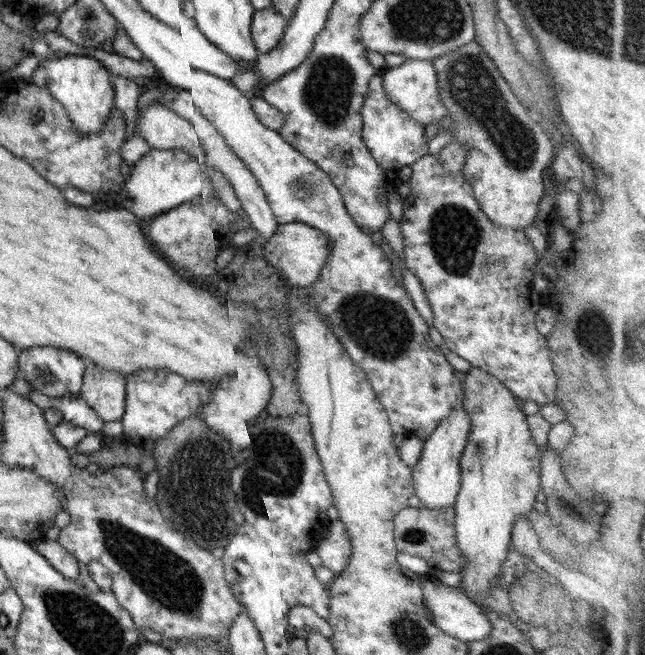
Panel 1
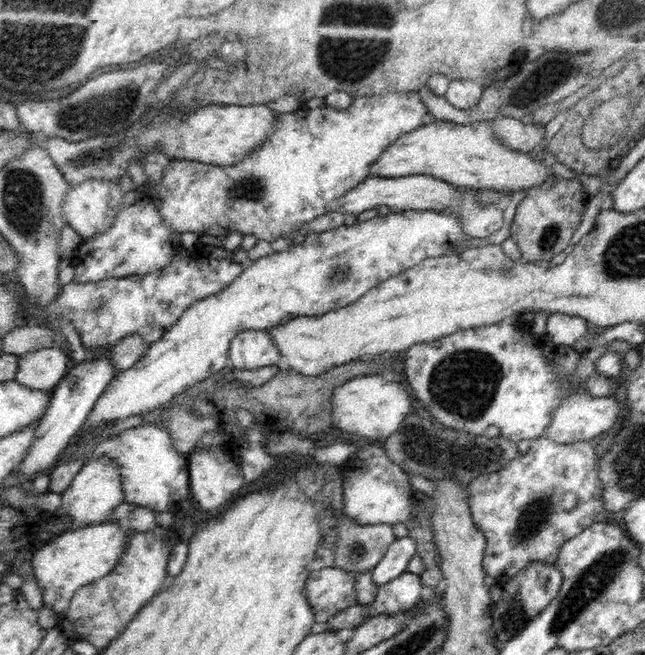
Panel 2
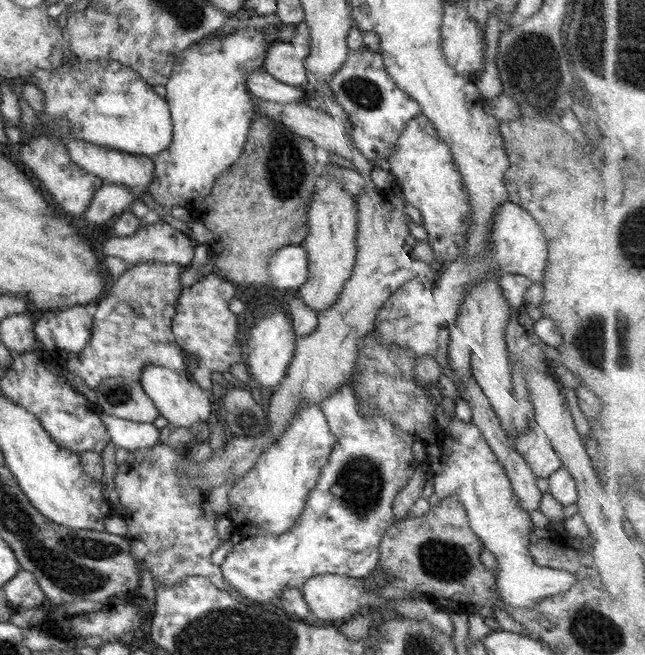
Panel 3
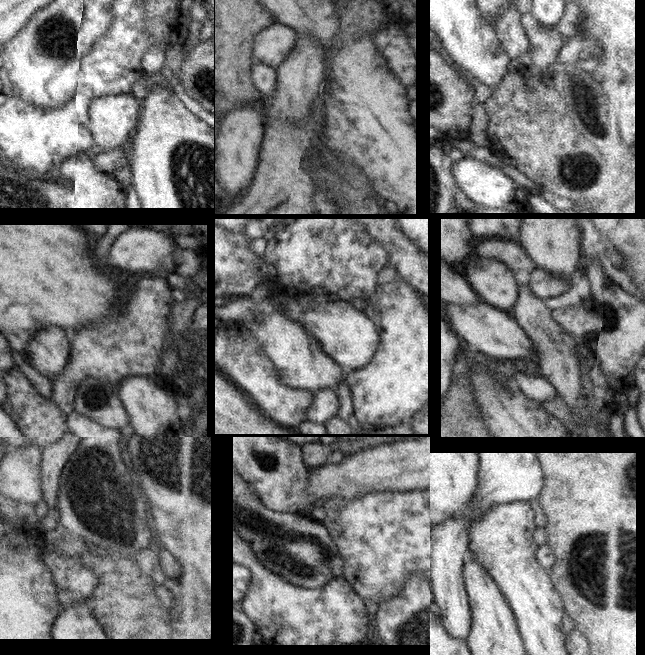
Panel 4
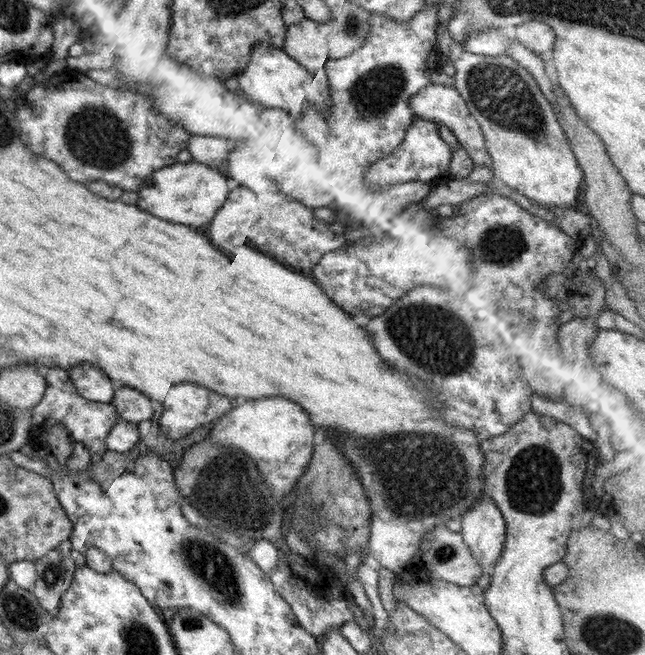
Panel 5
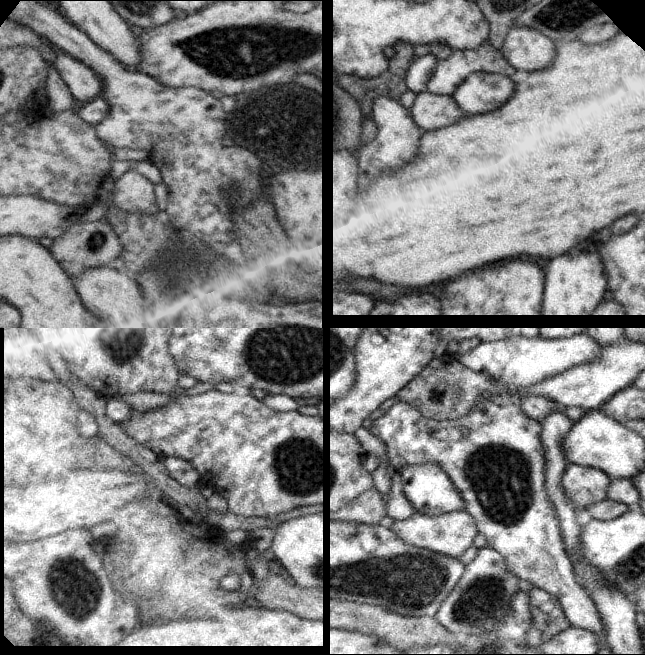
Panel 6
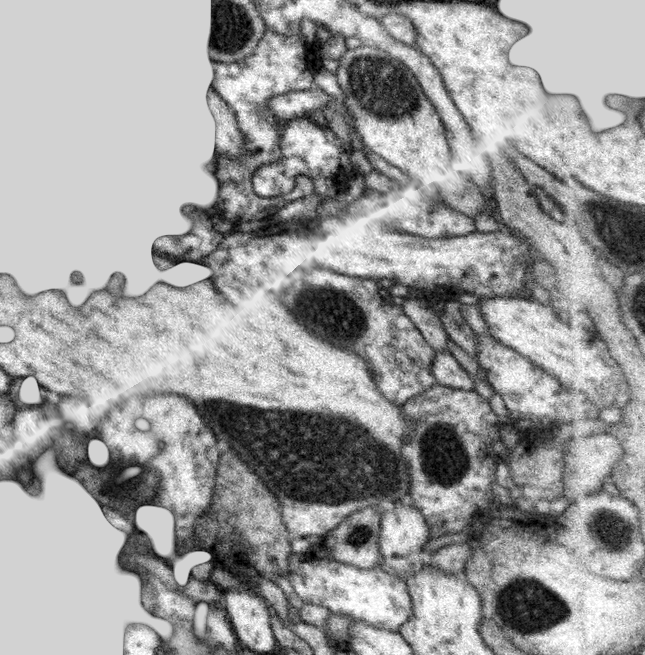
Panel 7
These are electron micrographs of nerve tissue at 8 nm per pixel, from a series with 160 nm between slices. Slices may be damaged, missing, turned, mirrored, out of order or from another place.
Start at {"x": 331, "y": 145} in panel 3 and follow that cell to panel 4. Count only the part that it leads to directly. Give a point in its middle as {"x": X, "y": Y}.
{"x": 488, "y": 329}

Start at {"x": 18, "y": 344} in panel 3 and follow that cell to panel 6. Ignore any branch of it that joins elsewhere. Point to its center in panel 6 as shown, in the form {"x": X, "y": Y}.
{"x": 527, "y": 49}

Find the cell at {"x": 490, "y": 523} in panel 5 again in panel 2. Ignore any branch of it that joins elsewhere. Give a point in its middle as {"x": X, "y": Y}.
{"x": 419, "y": 191}

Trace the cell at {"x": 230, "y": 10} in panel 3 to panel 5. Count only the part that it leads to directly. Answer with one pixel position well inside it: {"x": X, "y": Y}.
{"x": 272, "y": 78}

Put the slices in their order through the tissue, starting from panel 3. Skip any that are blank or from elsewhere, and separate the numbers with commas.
3, 4, 2, 1, 6, 5, 7

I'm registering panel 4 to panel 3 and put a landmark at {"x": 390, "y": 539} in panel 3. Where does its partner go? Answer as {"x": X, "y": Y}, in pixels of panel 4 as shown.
{"x": 166, "y": 63}

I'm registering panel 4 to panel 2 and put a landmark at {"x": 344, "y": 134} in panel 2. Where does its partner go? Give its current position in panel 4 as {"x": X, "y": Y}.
{"x": 510, "y": 559}

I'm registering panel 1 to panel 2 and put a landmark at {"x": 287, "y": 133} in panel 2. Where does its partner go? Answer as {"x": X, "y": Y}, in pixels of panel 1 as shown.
{"x": 513, "y": 271}

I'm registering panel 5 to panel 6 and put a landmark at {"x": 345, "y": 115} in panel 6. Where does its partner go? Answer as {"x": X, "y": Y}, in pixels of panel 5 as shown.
{"x": 210, "y": 448}

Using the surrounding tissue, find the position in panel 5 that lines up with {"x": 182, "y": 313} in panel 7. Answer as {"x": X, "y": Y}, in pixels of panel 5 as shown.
{"x": 296, "y": 316}

